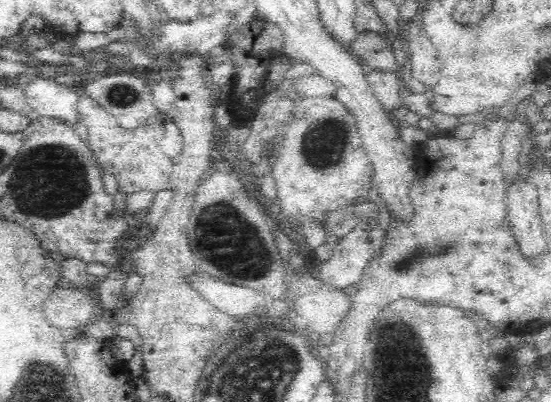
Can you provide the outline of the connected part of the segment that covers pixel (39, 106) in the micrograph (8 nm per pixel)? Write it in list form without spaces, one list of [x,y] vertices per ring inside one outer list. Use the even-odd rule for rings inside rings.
[[[40,80],[32,81],[27,89],[26,99],[38,116],[58,119],[70,128],[81,122],[76,88],[54,88],[54,83]]]

